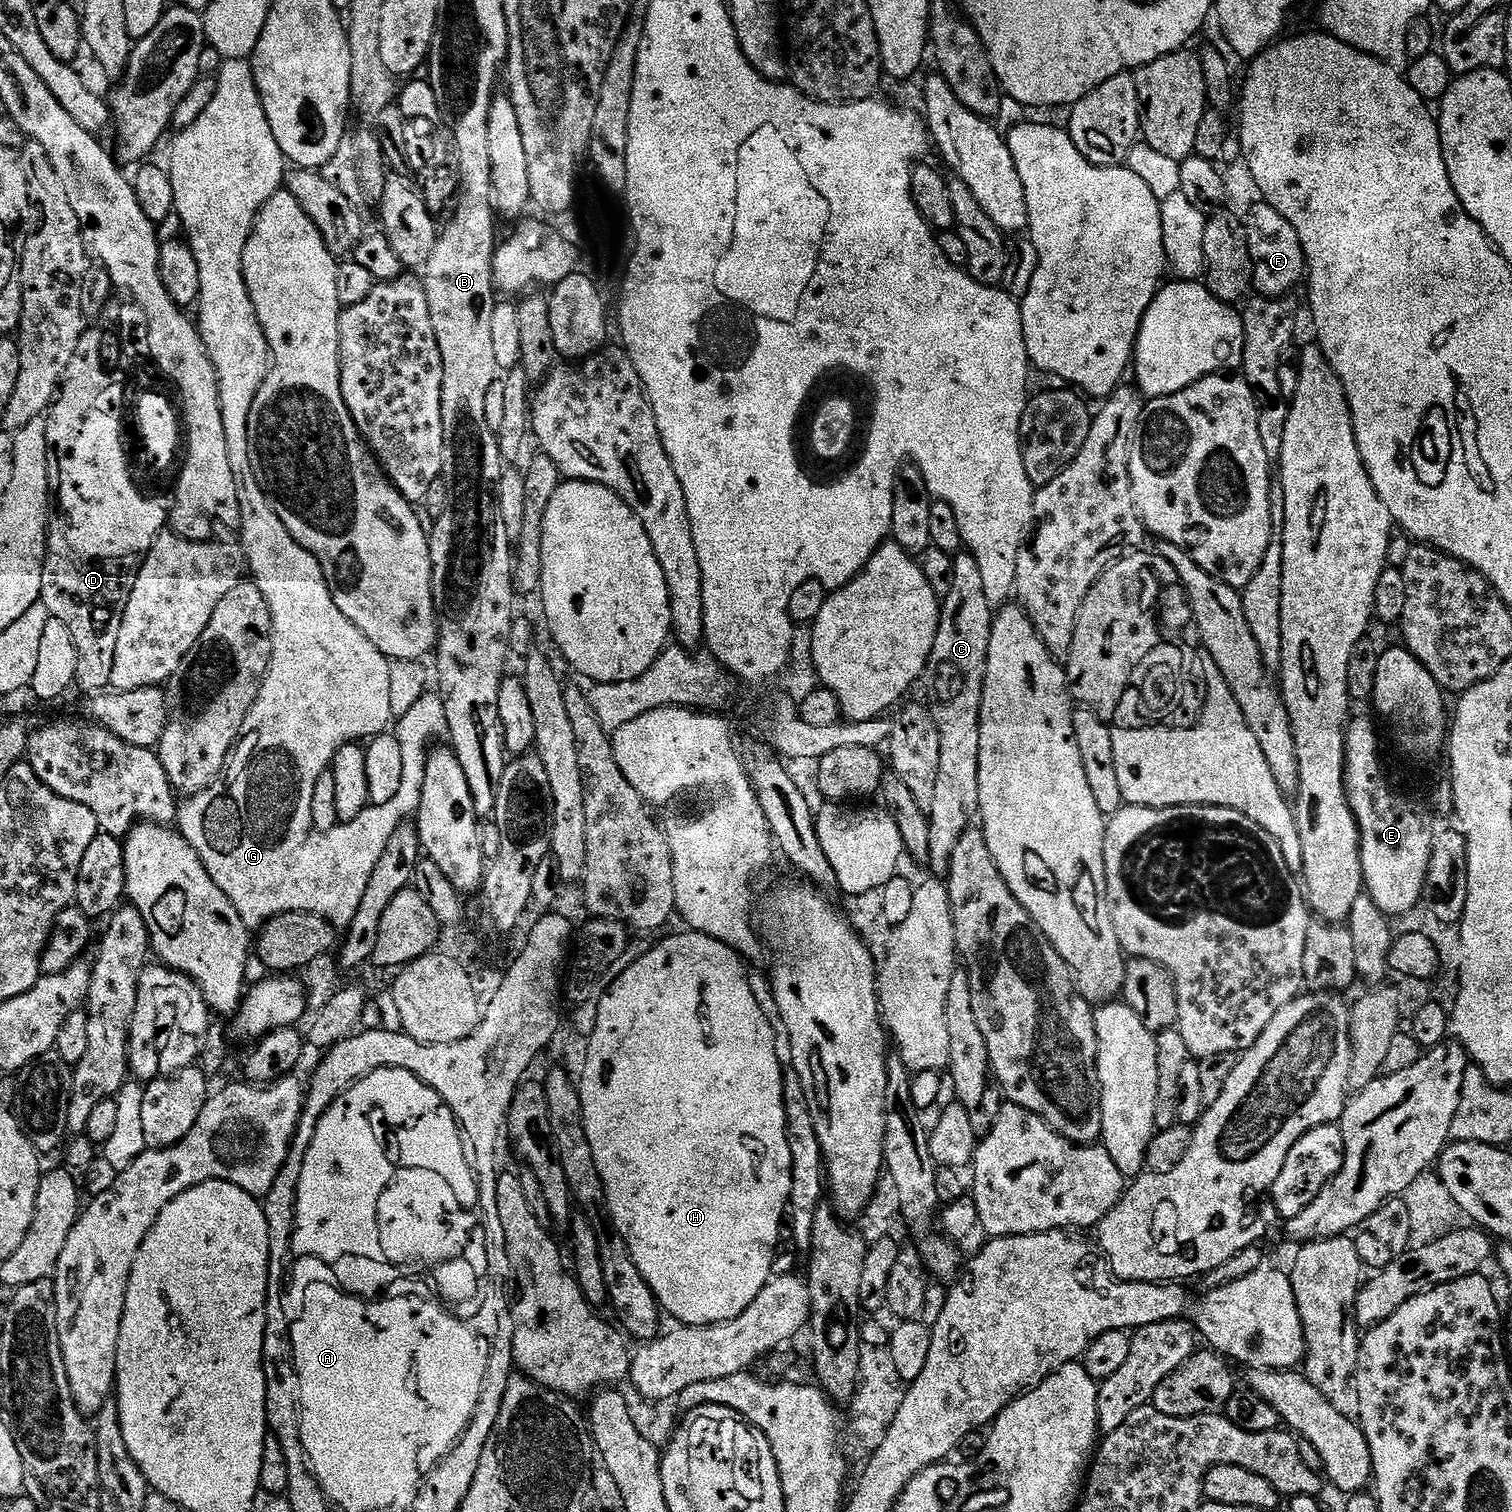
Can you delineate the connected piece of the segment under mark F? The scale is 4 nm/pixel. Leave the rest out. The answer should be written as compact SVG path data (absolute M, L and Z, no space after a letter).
M1264 201L1252 205L1247 212L1246 229L1244 235L1247 238L1253 265L1253 287L1266 296L1285 296L1291 293L1291 289L1298 280L1303 279L1306 272L1306 261L1302 250L1301 240L1297 231L1290 222L1283 218L1273 207Z

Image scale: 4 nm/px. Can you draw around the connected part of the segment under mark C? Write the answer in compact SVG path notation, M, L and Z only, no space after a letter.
M971 551L955 553L954 586L950 586L950 594L942 598L940 625L930 661L932 692L936 695L936 701L931 701L930 707L934 722L938 722L938 734L942 734L942 763L935 798L930 804L928 860L936 874L944 874L951 869L952 855L973 823L980 802L980 707L984 701L984 679L993 619L994 609L990 602L986 602L986 586L982 586L982 570L978 562Z

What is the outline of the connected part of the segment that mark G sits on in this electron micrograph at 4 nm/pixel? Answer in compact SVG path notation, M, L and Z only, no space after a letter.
M247 59L224 60L218 73L214 100L193 125L179 129L175 135L170 165L174 212L176 216L180 215L188 231L187 243L194 258L198 258L198 327L220 383L222 426L226 429L230 466L240 490L239 523L244 524L242 551L246 568L268 599L274 629L272 661L258 690L258 698L248 712L244 731L226 765L224 789L219 792L219 787L213 786L181 803L178 831L192 843L210 878L214 878L218 890L230 898L234 910L238 910L242 922L250 930L259 930L272 917L287 912L313 912L337 929L344 930L352 923L354 914L358 914L362 894L366 894L366 886L389 838L407 821L404 819L408 815L409 819L420 807L426 749L436 742L431 740L449 735L444 698L435 691L426 691L409 712L398 717L397 724L400 725L394 728L394 732L402 746L403 769L397 796L386 805L365 808L356 820L340 822L328 832L318 831L314 826L310 799L314 774L329 771L332 760L345 744L376 737L389 727L388 723L393 723L390 710L392 664L380 653L378 646L374 646L374 642L370 642L370 638L366 638L366 634L362 634L362 630L338 610L333 585L330 580L328 585L324 577L325 565L290 534L277 505L266 495L265 485L254 467L254 453L248 437L250 406L254 406L254 398L258 398L258 390L268 376L270 349L248 293L242 258L246 242L252 237L257 212L275 192L281 191L285 183L286 161L274 138L274 130L270 130L251 63Z

